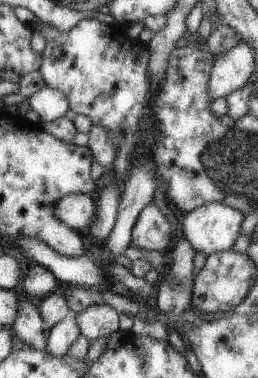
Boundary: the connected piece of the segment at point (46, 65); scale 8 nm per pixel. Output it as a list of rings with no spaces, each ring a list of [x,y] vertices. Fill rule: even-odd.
[[[39,19],[30,23],[30,27],[45,39],[38,70],[45,85],[61,91],[73,112],[87,115],[92,123],[107,129],[109,137],[117,143],[119,153],[110,169],[121,185],[120,181],[127,175],[131,149],[141,139],[137,135],[137,117],[147,111],[151,99],[148,47],[139,40],[130,39],[125,27],[110,27],[99,19],[83,19],[69,31],[59,31],[51,27],[51,23],[41,23]]]

